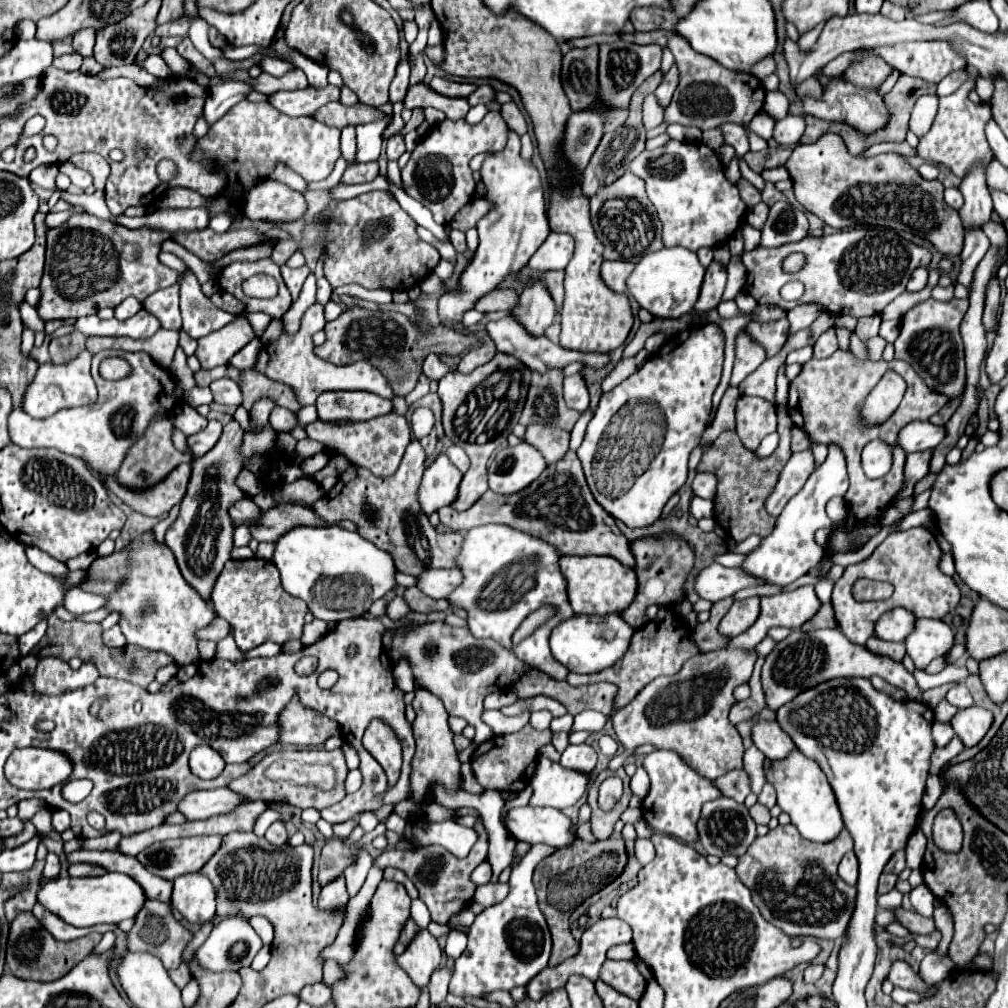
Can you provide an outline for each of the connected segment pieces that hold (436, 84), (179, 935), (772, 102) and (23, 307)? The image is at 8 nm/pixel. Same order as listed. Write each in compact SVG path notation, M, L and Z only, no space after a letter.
M433 77L433 81L429 85L433 91L447 95L447 97L467 97L477 89L477 85L473 85L473 83L459 83L459 81L449 81L443 77Z
M149 899L145 903L141 915L135 917L133 929L129 931L129 951L151 953L161 959L165 969L175 969L181 963L181 953L183 953L185 945L189 943L189 939L191 939L191 933L173 919L171 907L167 903L157 903L157 901Z
M769 93L767 103L763 105L765 111L769 111L769 115L773 115L775 119L783 119L789 115L789 99L781 93Z
M23 301L19 305L19 313L21 313L21 319L23 319L25 327L33 329L35 333L45 333L45 323L39 319L39 315L37 315L37 311L35 311L33 305L29 305L27 301Z

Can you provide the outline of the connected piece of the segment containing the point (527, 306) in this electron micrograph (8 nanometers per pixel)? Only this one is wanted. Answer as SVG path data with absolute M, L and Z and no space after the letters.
M533 277L521 293L521 307L513 309L513 313L519 317L521 325L525 325L529 333L543 335L545 327L551 325L557 307L547 285L541 283L539 277Z

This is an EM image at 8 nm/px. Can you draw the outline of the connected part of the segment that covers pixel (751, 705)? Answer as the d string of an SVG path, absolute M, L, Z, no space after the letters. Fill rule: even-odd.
M758 658L754 665L753 673L748 681L751 687L751 697L745 701L739 701L731 707L729 711L729 721L733 725L745 721L745 719L755 719L763 709L765 709L765 699L761 685L761 669L765 658Z

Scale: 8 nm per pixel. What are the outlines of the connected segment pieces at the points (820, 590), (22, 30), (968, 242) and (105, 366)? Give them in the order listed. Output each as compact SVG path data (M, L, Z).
M825 579L815 585L815 593L817 593L817 597L819 597L821 603L829 603L829 599L831 599L831 589L833 589L833 583L831 583L831 581L825 581Z
M19 21L13 27L15 39L33 39L35 37L35 23L33 21Z
M969 229L965 233L965 247L961 251L961 273L959 273L959 283L969 287L969 279L973 277L973 271L977 263L983 259L985 251L989 249L989 239L981 229Z
M111 357L101 363L99 371L101 371L101 377L105 377L105 379L121 379L129 373L129 365L123 359Z

